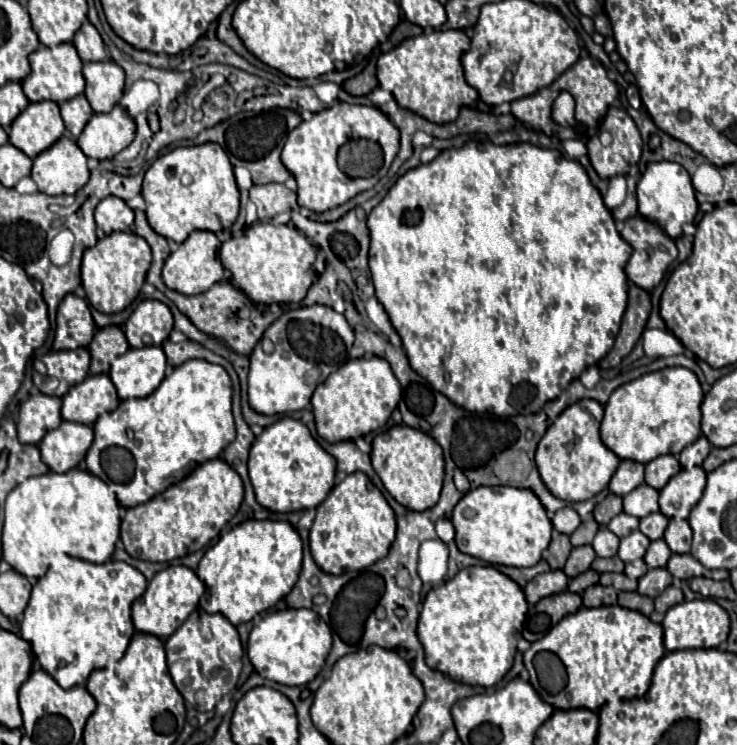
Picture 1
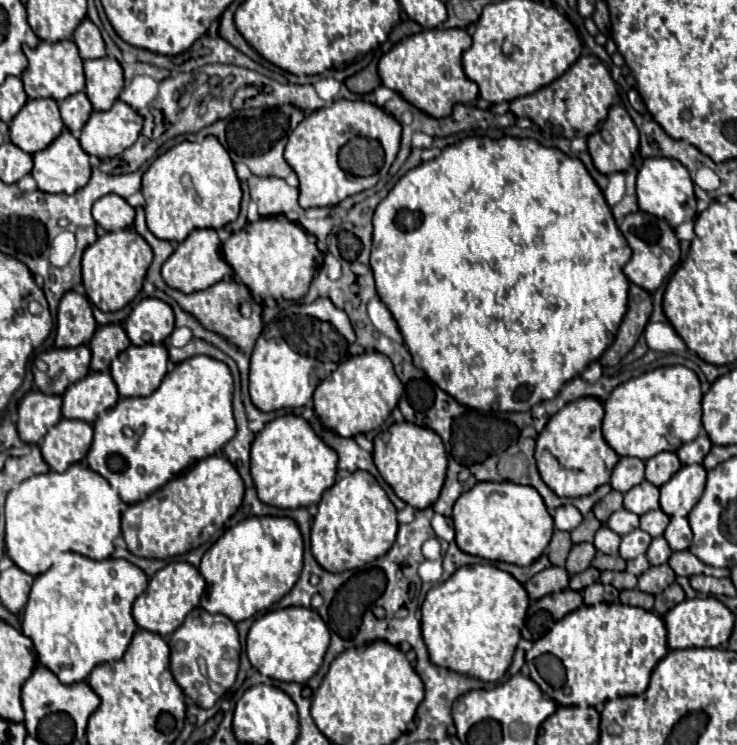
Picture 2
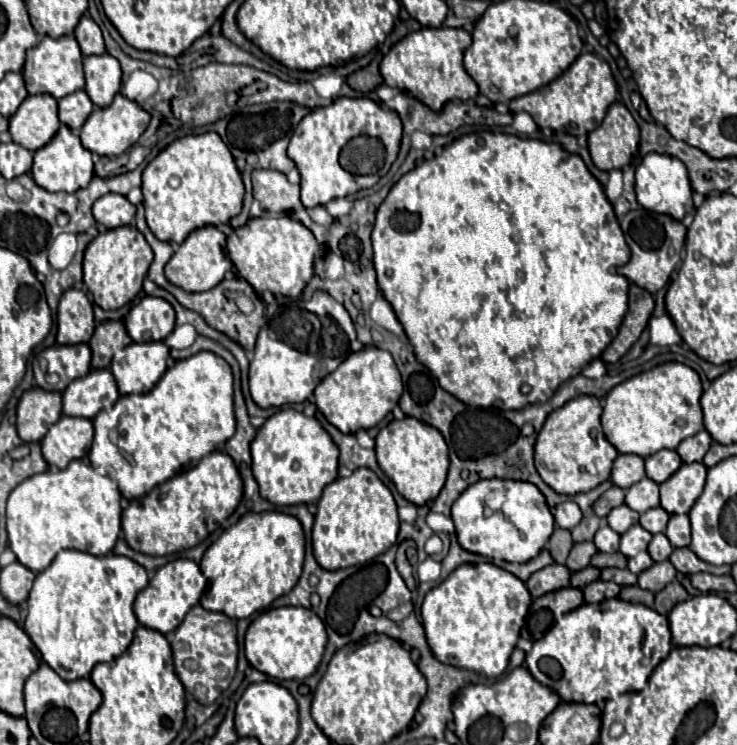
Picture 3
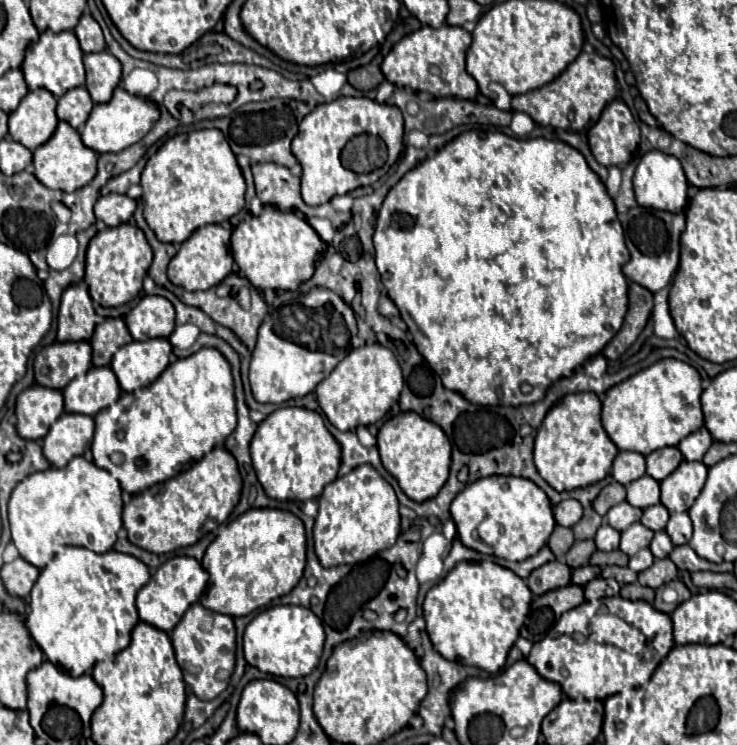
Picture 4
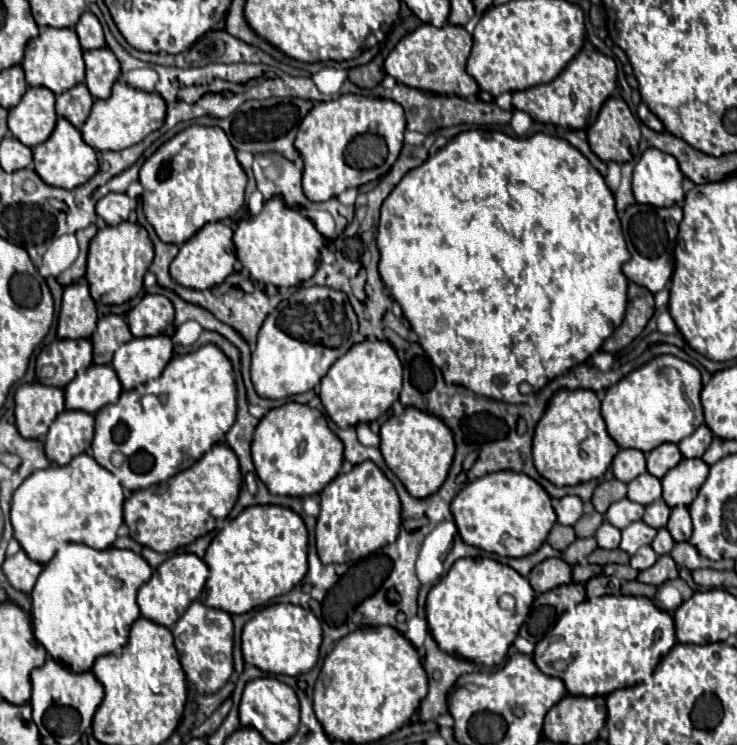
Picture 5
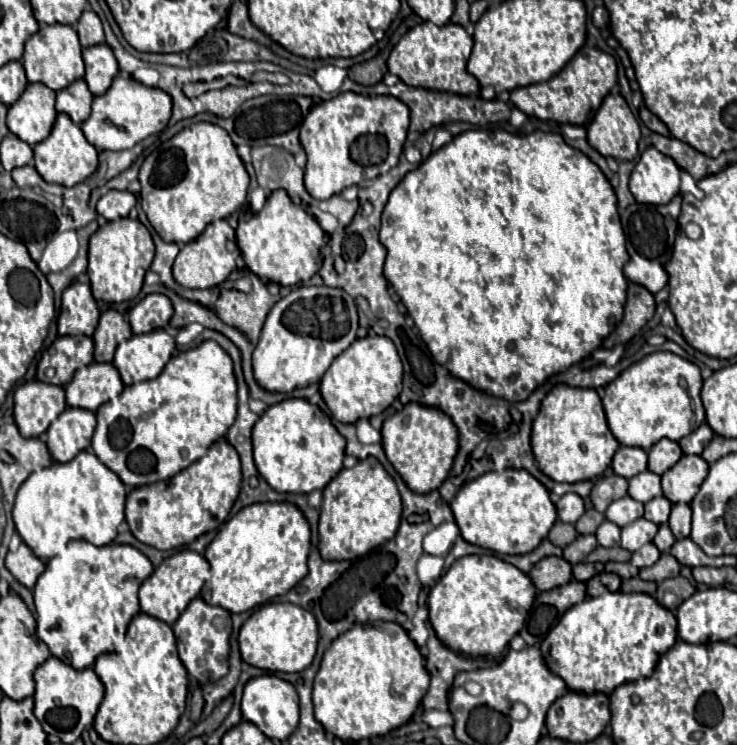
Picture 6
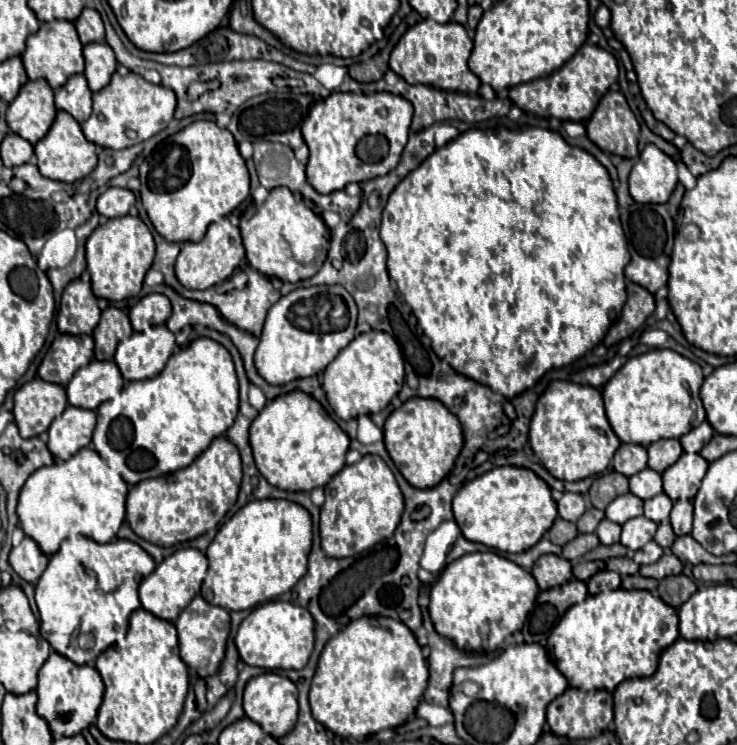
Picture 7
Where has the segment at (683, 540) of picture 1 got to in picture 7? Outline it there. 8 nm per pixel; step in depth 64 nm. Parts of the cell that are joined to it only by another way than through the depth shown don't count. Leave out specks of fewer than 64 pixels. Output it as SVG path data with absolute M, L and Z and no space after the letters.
M676 500L674 502L672 512L670 512L670 524L672 524L676 536L690 534L690 530L692 530L692 514L694 514L692 502L688 502L688 500Z

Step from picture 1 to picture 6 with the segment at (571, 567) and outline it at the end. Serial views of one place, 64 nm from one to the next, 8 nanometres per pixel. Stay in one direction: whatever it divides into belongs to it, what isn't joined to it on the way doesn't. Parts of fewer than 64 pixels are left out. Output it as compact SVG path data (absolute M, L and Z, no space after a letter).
M578 536L572 544L568 544L564 548L564 560L568 560L570 564L578 564L584 562L586 556L598 546L596 536Z

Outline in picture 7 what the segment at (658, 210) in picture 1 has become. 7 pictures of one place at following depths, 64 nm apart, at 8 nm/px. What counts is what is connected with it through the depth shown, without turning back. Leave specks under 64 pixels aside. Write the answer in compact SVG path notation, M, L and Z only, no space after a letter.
M646 144L630 172L630 194L640 204L664 204L678 184L676 162L654 144Z

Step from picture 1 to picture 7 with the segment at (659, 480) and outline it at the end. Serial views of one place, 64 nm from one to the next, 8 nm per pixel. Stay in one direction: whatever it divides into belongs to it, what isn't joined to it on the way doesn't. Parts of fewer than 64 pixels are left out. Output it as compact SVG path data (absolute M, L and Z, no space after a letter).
M658 440L648 446L648 468L664 472L682 456L682 446L678 440Z

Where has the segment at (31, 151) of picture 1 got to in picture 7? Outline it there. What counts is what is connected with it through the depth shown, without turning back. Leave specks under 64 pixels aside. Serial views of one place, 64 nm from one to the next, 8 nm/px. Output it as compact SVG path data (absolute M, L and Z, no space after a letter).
M30 80L22 86L14 102L8 104L6 122L12 132L36 144L46 136L56 116L54 92L46 80Z

